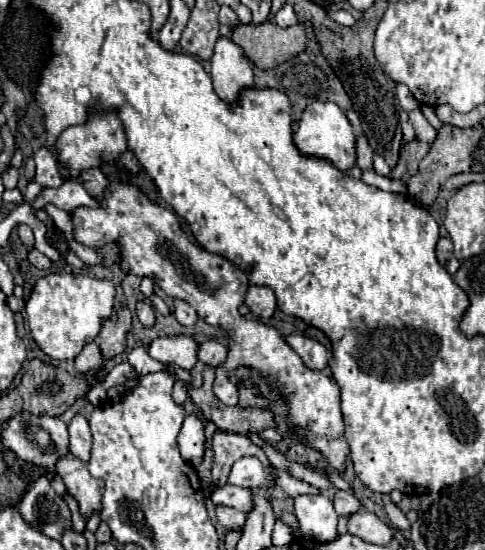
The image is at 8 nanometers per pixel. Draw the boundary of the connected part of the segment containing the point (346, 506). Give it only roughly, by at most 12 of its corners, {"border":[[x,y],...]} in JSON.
{"border":[[336,490],[336,514],[346,518],[360,508],[352,492]]}

